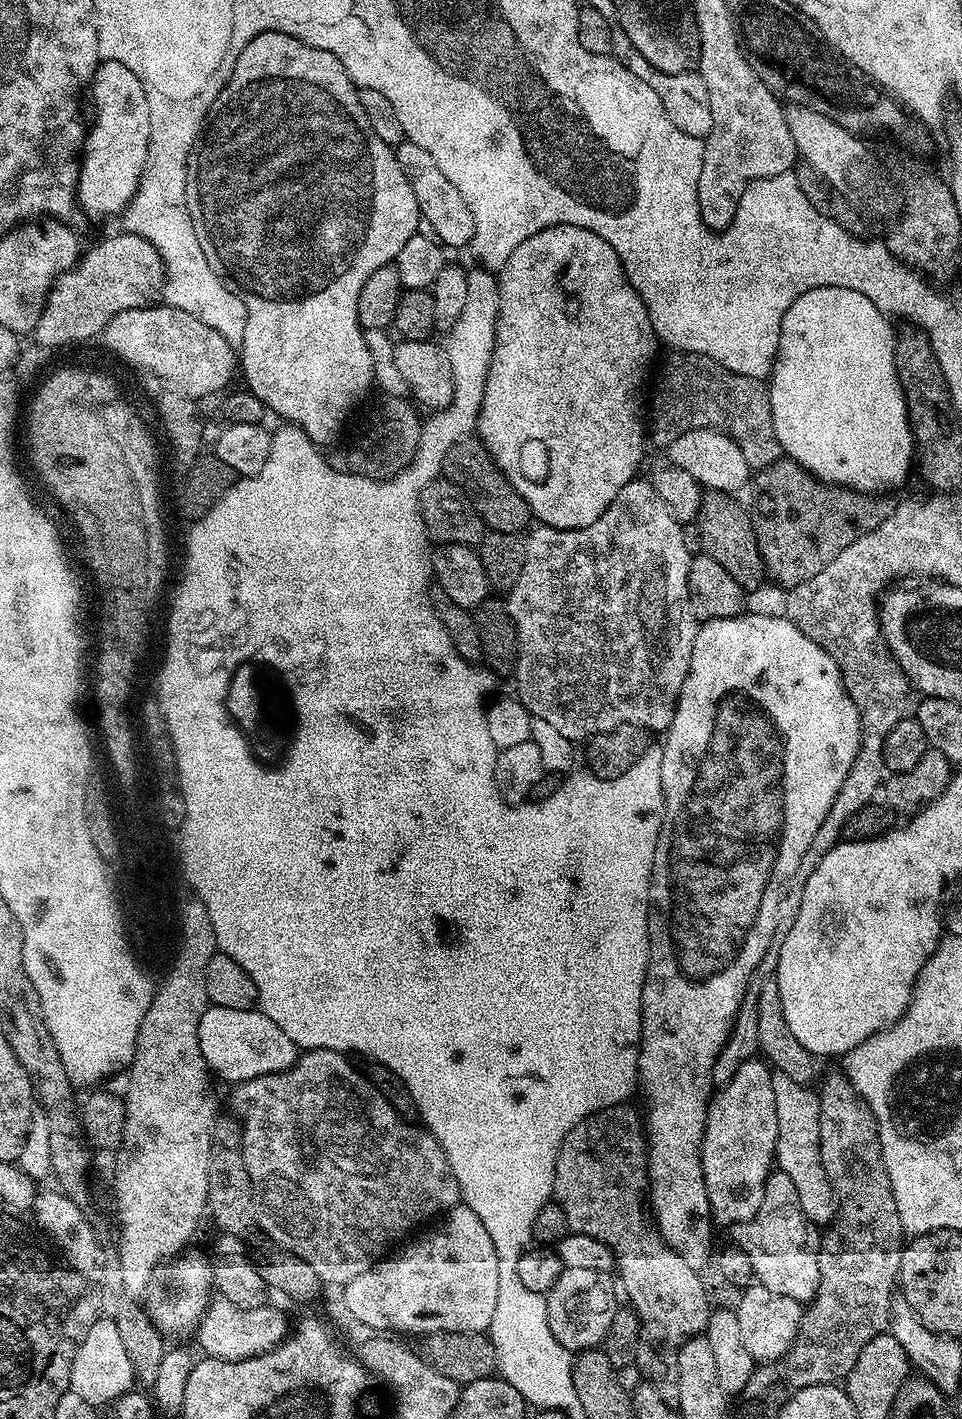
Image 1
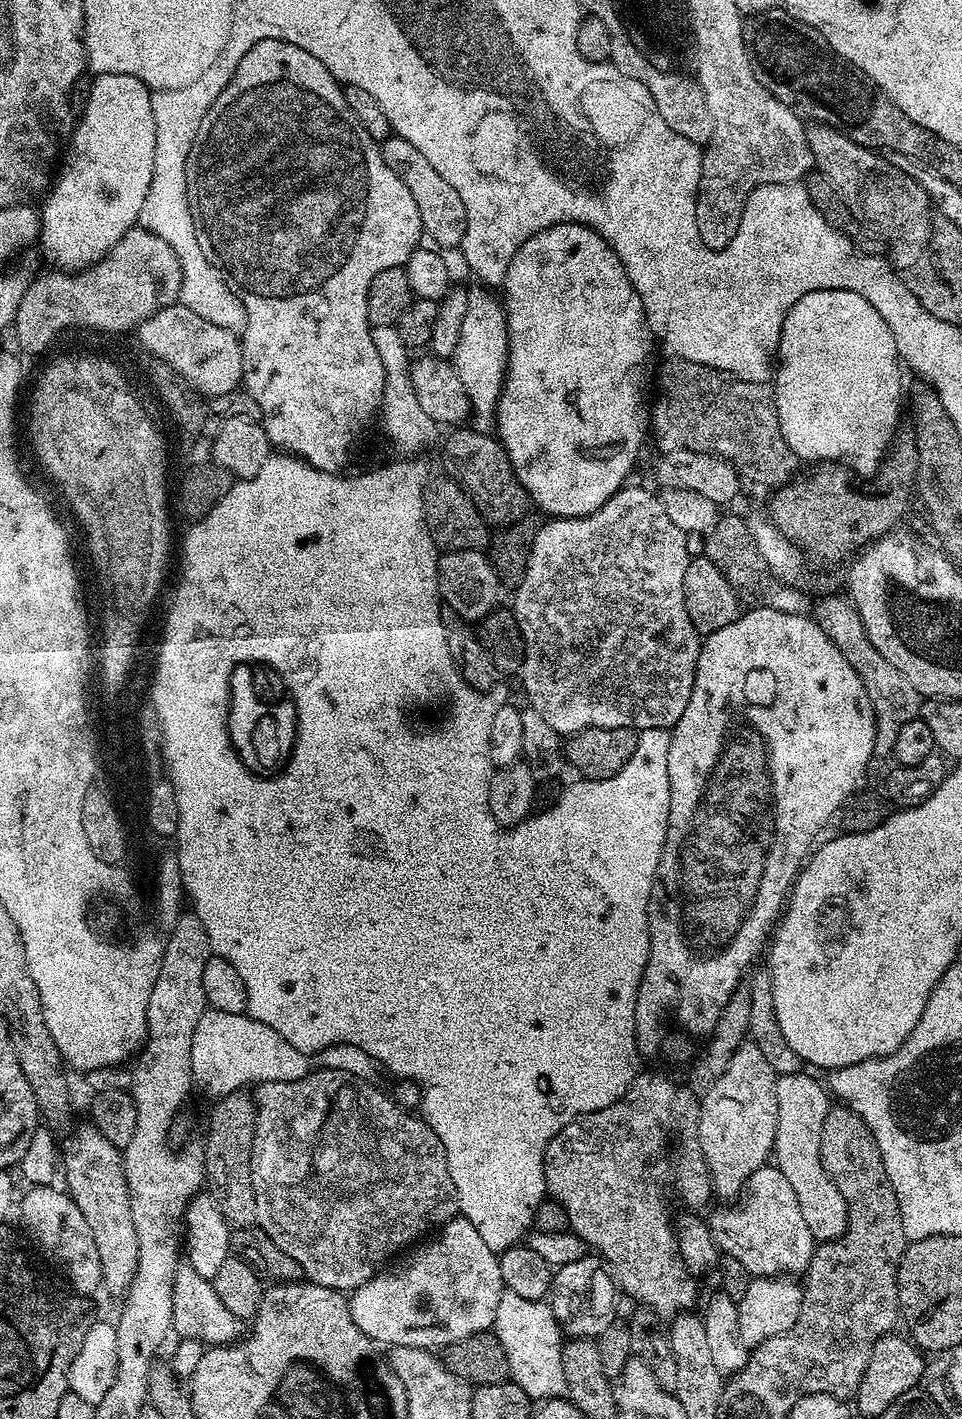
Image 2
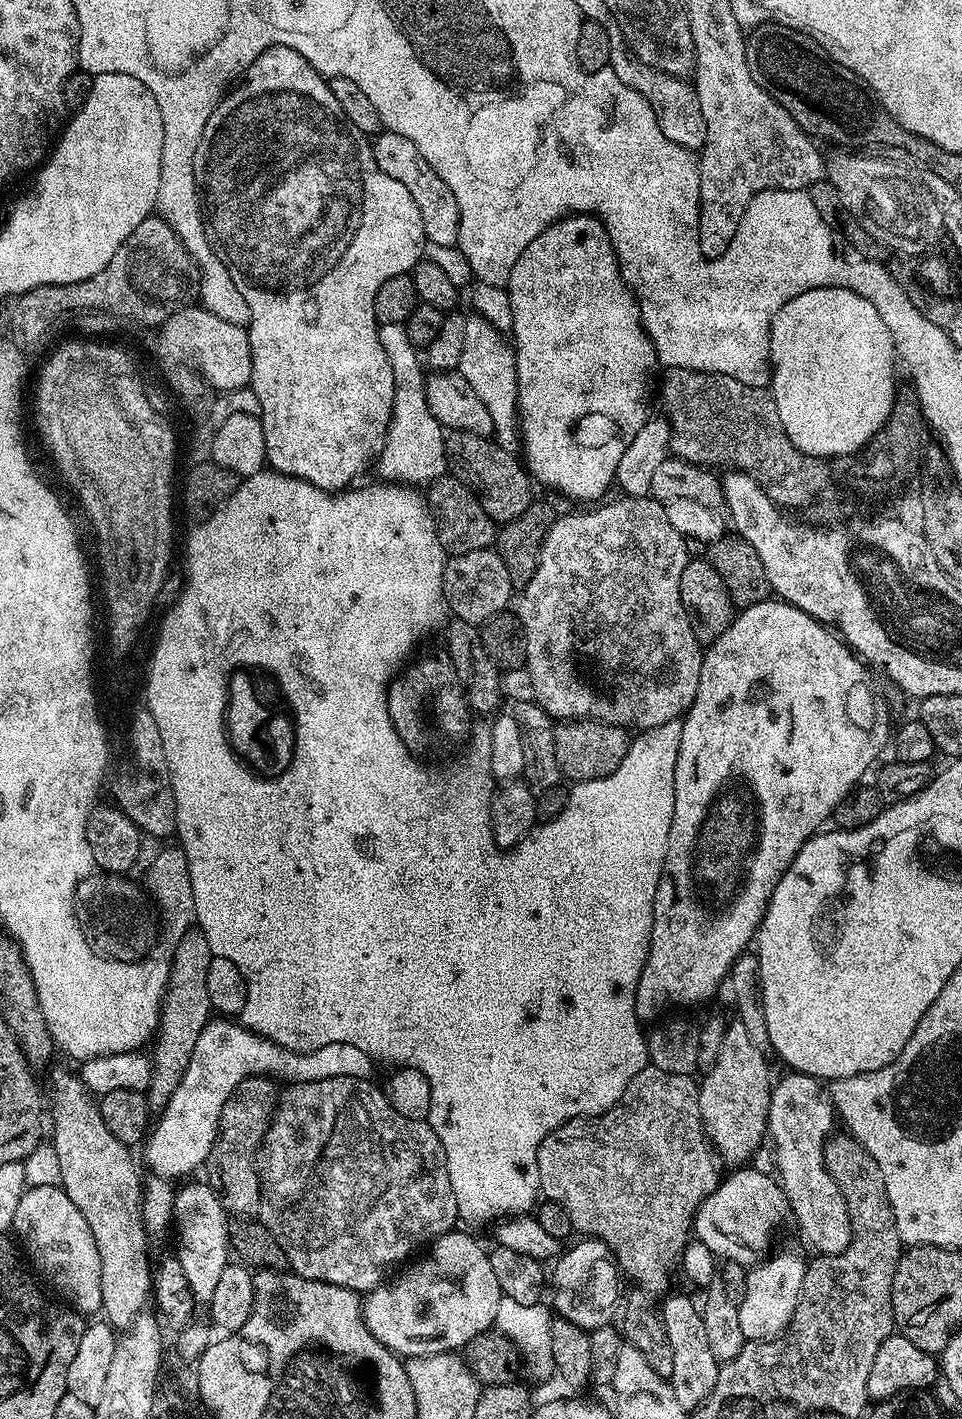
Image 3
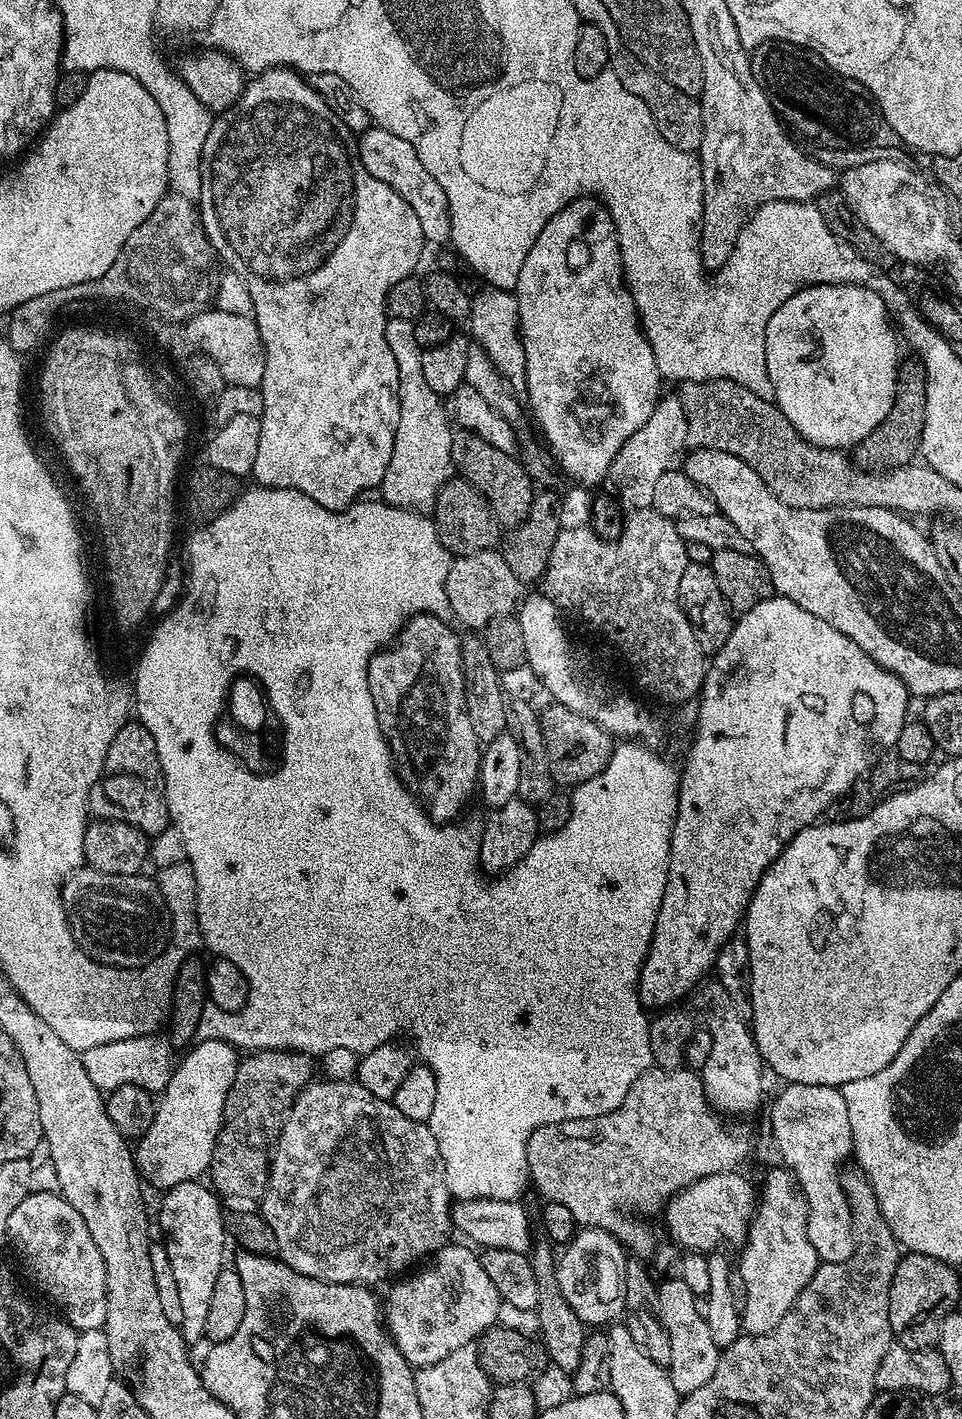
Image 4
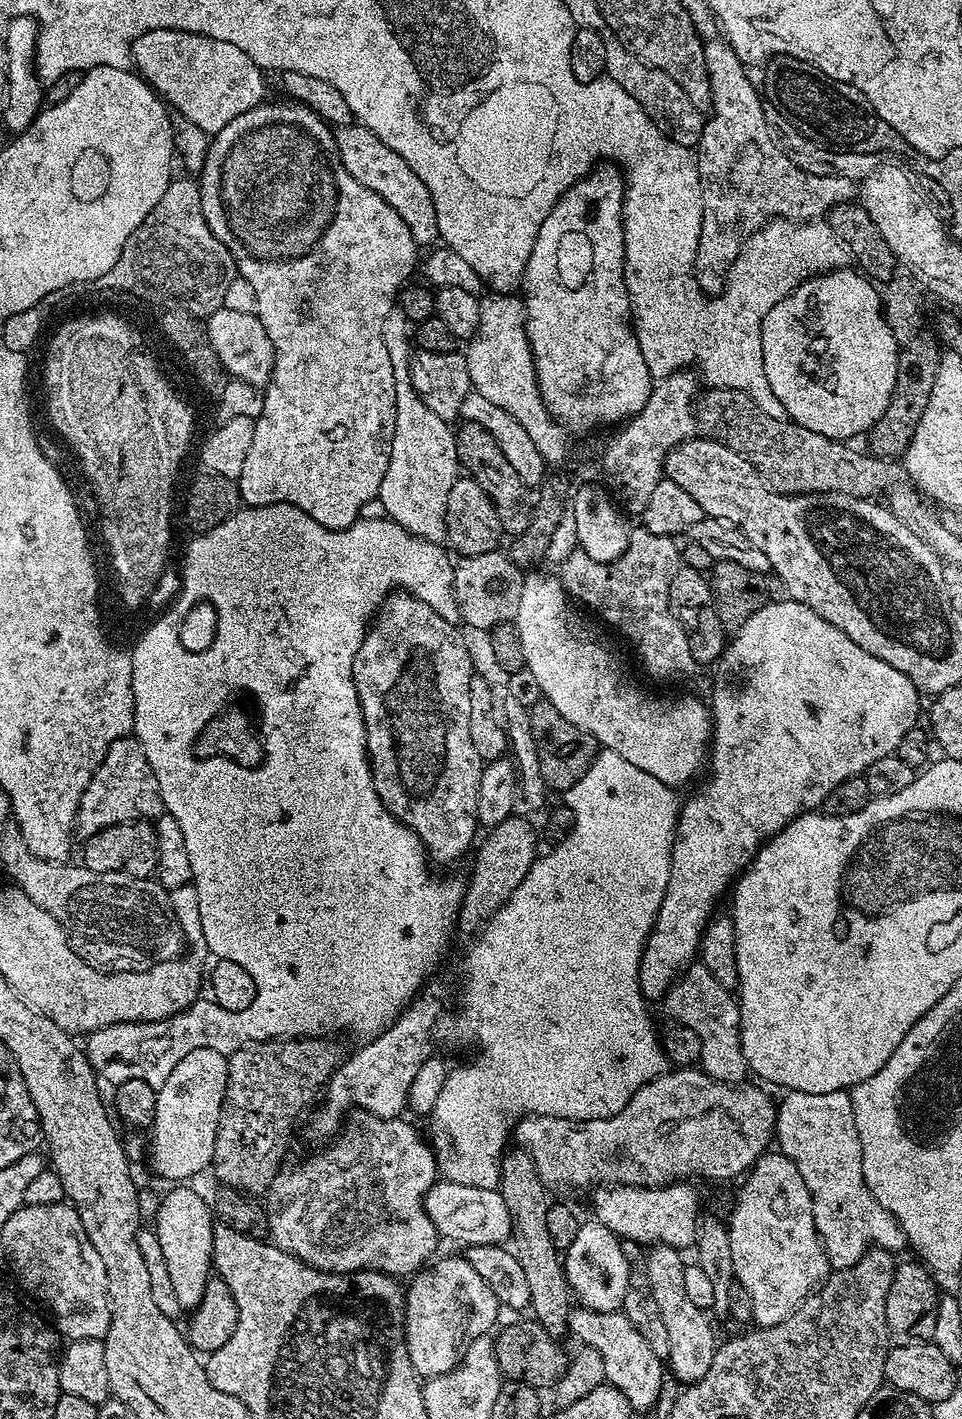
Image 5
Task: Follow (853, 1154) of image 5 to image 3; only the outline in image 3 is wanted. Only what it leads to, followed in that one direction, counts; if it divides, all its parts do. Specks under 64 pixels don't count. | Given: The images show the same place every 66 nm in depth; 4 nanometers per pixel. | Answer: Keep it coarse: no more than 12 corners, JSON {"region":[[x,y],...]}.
{"region":[[815,1076],[773,1083],[767,1135],[800,1236],[822,1256],[852,1241],[824,1165],[832,1100]]}

